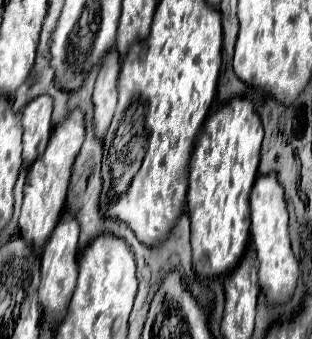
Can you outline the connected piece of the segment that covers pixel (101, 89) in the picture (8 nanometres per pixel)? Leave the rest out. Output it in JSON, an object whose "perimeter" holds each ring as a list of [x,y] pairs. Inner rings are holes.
{"perimeter":[[[111,50],[101,64],[97,82],[95,82],[95,92],[93,92],[93,106],[95,106],[95,116],[93,116],[93,124],[95,124],[95,136],[99,140],[105,138],[115,106],[117,106],[117,80],[119,80],[119,54],[117,50]]]}

